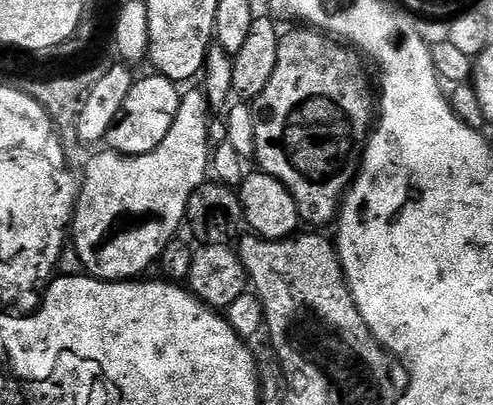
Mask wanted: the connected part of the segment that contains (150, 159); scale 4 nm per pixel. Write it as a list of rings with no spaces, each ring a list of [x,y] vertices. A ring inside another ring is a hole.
[[[202,89],[191,90],[182,95],[179,111],[173,120],[173,128],[169,128],[169,136],[165,136],[165,140],[161,140],[161,144],[157,144],[157,148],[153,148],[153,152],[145,152],[144,154],[116,154],[114,150],[104,149],[104,154],[99,154],[90,159],[85,167],[87,175],[81,178],[81,185],[77,190],[77,201],[75,203],[75,212],[73,221],[69,231],[70,237],[75,238],[75,254],[79,257],[79,262],[84,266],[86,273],[93,278],[102,278],[105,282],[126,282],[128,280],[138,279],[146,272],[150,266],[154,267],[158,263],[161,252],[176,237],[175,234],[184,225],[187,217],[187,205],[189,204],[189,196],[193,196],[195,189],[202,182],[208,181],[209,163],[213,153],[213,141],[211,142],[211,134],[207,129],[211,126],[211,118],[207,115],[209,105],[207,96]]]

